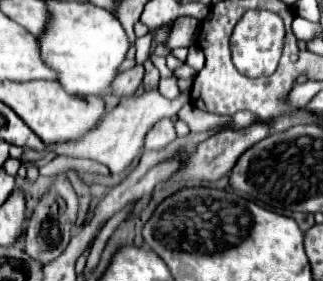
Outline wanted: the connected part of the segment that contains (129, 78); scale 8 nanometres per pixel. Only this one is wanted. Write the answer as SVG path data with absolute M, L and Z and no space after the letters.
M133 66L133 68L125 70L123 74L119 74L115 78L115 82L111 84L109 94L117 96L117 98L131 96L137 90L137 86L141 84L141 80L143 80L143 66Z

